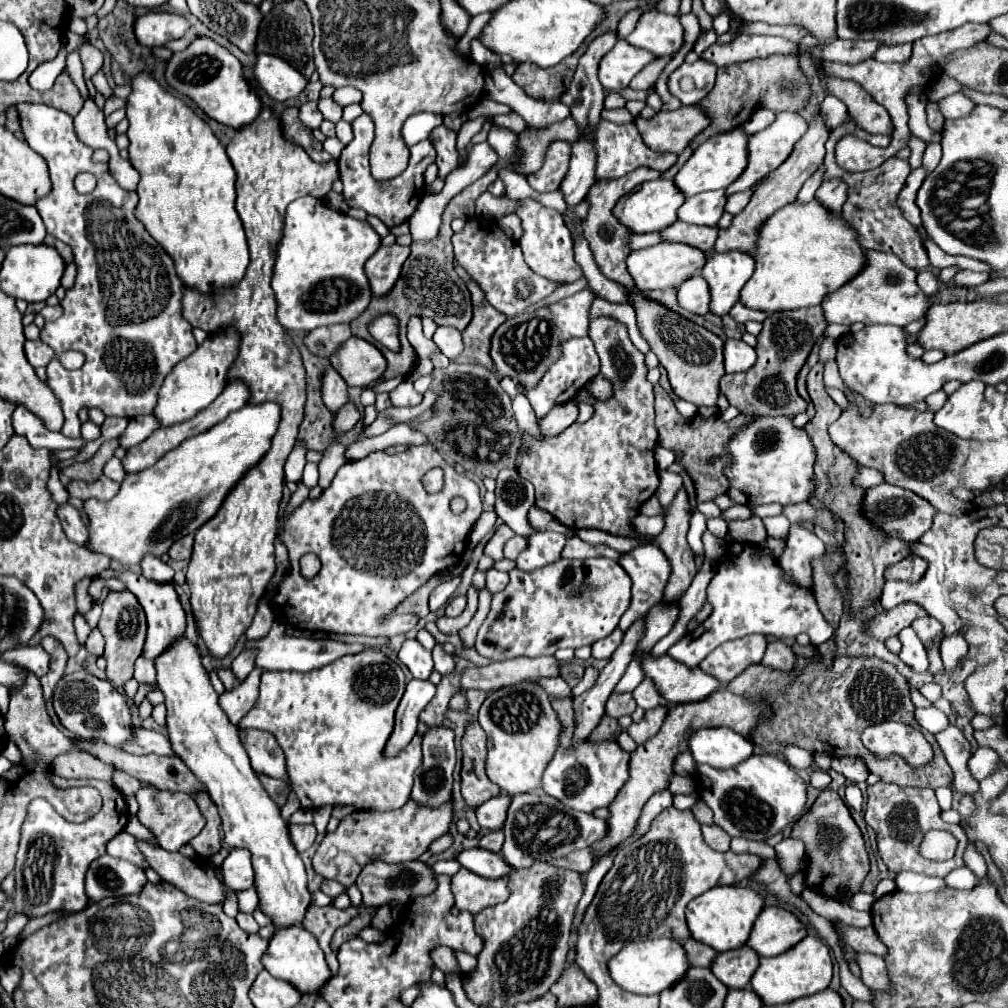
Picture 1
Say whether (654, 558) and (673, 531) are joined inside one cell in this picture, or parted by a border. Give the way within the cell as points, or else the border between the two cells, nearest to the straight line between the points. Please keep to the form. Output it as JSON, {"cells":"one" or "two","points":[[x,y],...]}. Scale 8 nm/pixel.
{"cells":"two","points":[[654,541],[668,557],[672,567],[664,590],[663,601]]}

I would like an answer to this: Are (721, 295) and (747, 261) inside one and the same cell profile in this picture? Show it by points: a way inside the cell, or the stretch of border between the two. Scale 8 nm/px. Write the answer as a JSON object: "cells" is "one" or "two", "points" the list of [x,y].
{"cells":"one","points":[[726,292]]}

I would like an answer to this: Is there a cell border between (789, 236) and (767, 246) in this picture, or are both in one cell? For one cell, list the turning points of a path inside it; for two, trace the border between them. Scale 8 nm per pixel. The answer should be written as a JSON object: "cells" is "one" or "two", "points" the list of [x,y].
{"cells":"one","points":[[778,245]]}

